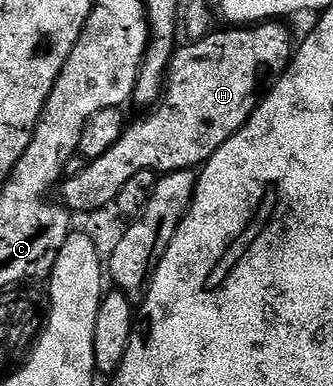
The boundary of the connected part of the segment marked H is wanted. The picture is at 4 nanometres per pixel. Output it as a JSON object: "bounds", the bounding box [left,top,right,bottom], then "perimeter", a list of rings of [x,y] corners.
{"bounds":[60,20,290,216],"perimeter":[[[278,20],[250,24],[245,28],[226,29],[230,30],[222,30],[219,34],[211,32],[205,38],[191,41],[188,46],[179,45],[175,49],[164,79],[164,89],[153,109],[143,113],[146,114],[143,118],[138,118],[135,122],[133,119],[126,131],[118,137],[116,144],[104,152],[104,156],[87,161],[80,176],[72,176],[61,183],[60,194],[62,190],[67,210],[75,215],[91,216],[106,207],[113,207],[118,201],[120,188],[124,188],[124,184],[128,184],[136,172],[153,170],[161,176],[177,170],[197,171],[254,115],[260,95],[281,78],[290,64],[290,30]]]}

